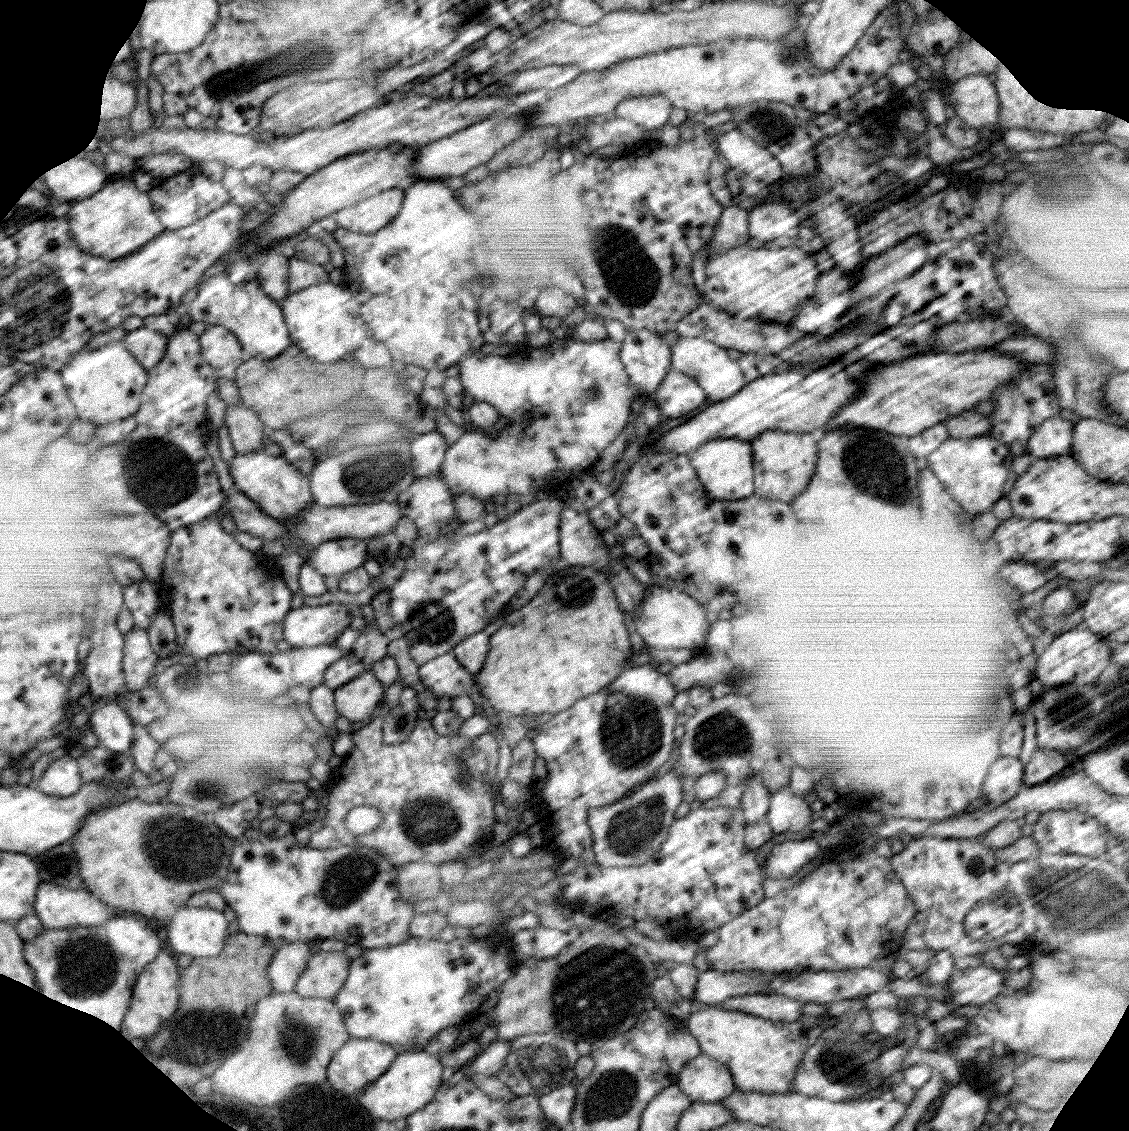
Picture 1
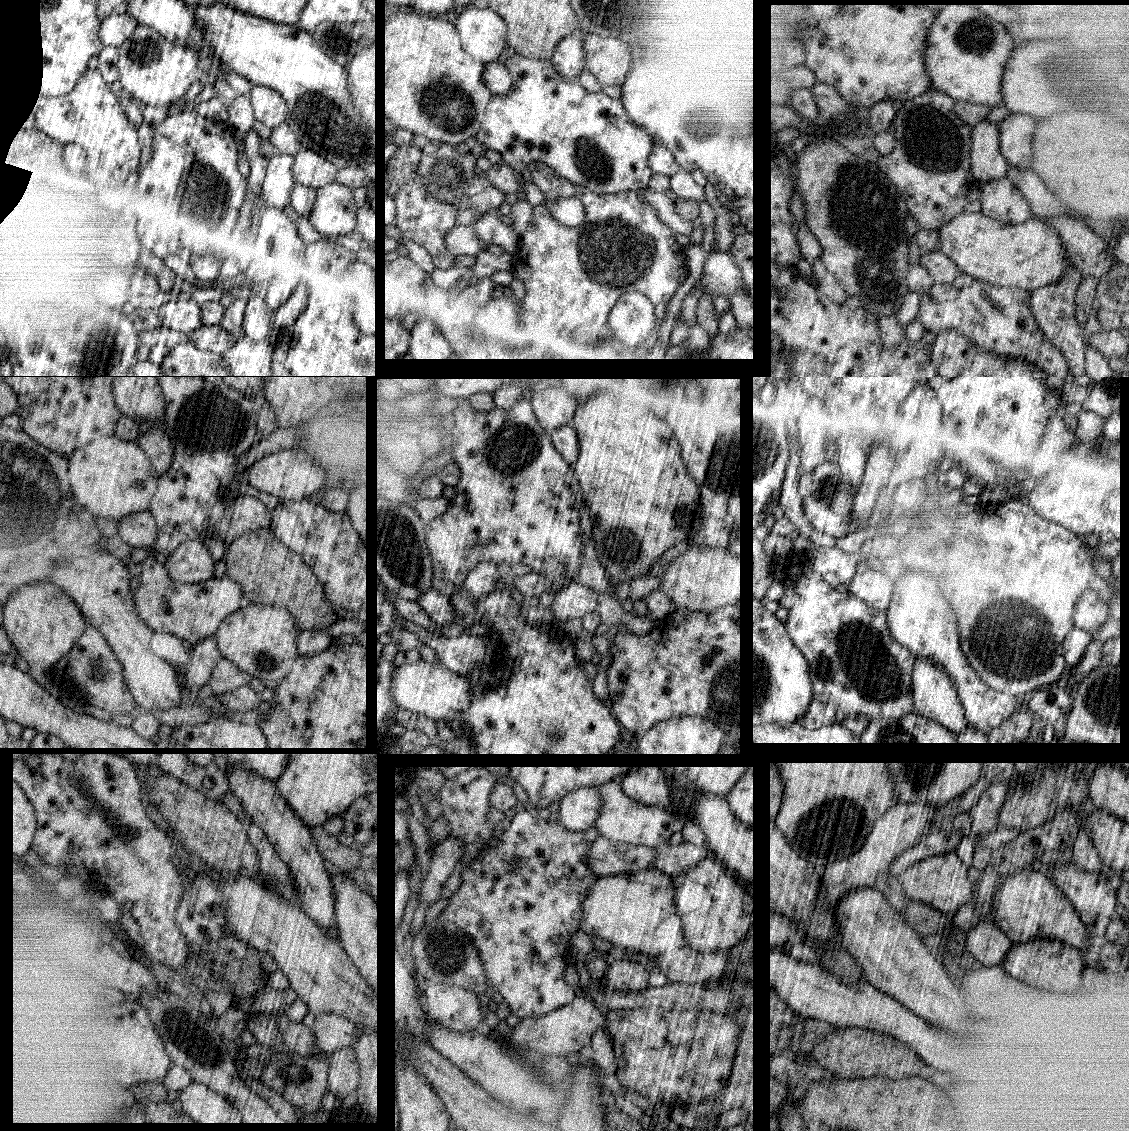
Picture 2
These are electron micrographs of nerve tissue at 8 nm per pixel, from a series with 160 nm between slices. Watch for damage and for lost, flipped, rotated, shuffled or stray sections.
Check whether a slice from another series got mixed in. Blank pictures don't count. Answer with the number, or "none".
none

